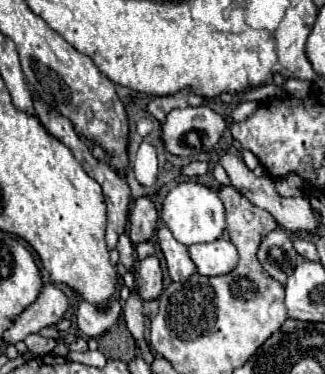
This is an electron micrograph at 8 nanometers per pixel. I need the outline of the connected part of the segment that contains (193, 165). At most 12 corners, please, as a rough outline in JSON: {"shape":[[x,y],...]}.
{"shape":[[193,161],[180,170],[180,174],[198,177],[207,173],[207,162]]}

